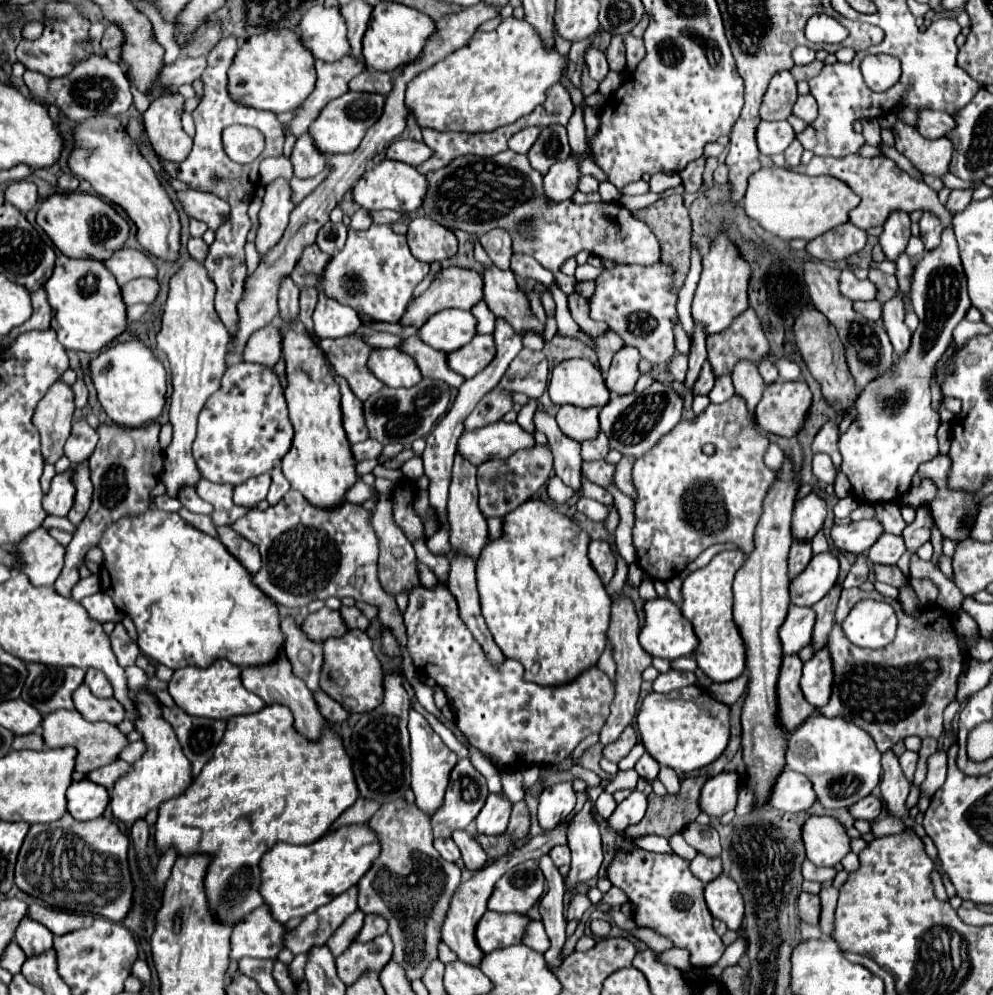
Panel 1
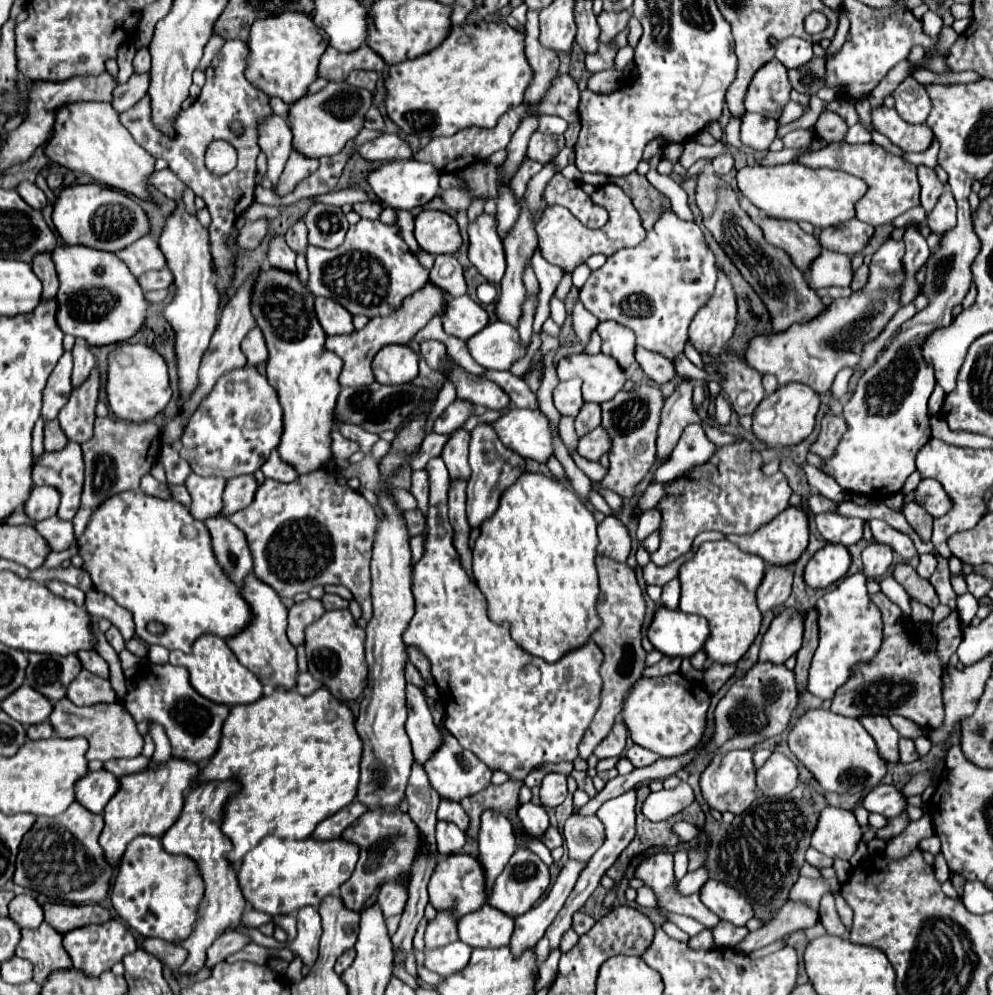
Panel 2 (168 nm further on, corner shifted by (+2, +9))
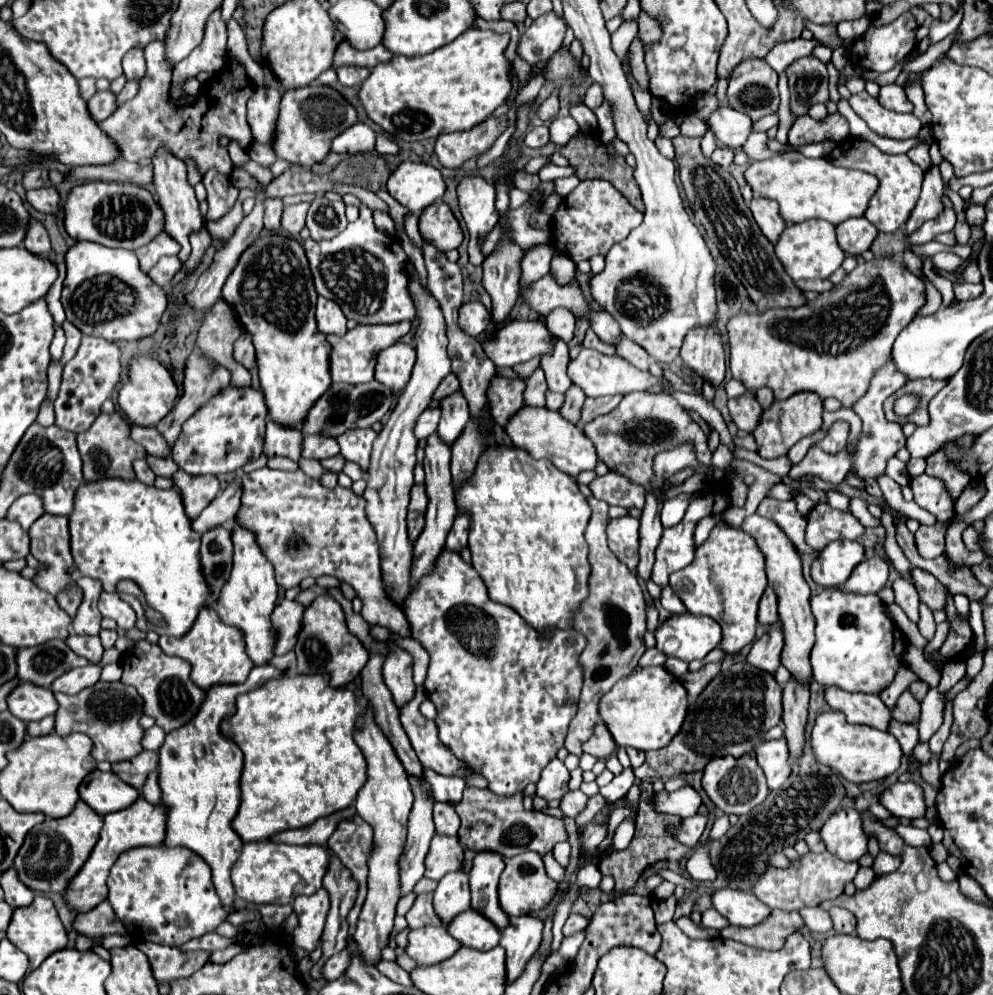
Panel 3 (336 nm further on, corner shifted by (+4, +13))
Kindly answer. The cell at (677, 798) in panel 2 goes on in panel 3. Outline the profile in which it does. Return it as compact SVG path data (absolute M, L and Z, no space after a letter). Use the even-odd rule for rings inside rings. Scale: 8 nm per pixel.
M686 784L676 792L666 792L666 790L654 792L650 804L656 812L676 814L680 818L688 818L688 816L694 816L698 812L702 800L700 800L700 794L690 784Z

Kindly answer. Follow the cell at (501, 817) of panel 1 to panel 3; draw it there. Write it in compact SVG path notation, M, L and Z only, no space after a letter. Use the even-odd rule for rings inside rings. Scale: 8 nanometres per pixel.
M480 852L474 858L470 870L470 890L472 890L472 908L492 920L500 930L508 924L508 916L498 904L498 878L504 870L504 858L498 852Z

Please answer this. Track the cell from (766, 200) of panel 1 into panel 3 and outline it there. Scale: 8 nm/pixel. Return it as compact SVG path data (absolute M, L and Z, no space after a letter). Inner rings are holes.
M782 154L772 156L768 160L752 162L744 172L744 178L754 190L754 194L776 200L780 204L780 214L788 224L804 222L810 218L840 224L852 216L862 216L868 206L868 200L878 188L878 180L872 174L838 168L824 158L814 160L802 154Z

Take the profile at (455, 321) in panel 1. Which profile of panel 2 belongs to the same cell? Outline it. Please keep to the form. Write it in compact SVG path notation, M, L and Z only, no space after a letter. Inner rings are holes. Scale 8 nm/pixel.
M464 294L448 302L446 314L442 314L442 322L448 334L468 340L488 326L488 314L478 302Z

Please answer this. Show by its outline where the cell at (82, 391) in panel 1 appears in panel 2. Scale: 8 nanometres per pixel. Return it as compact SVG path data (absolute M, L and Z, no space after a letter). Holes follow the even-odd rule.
M76 340L74 348L72 348L72 354L74 354L74 370L72 370L72 384L74 386L80 386L90 370L94 368L94 356L86 344L86 340Z

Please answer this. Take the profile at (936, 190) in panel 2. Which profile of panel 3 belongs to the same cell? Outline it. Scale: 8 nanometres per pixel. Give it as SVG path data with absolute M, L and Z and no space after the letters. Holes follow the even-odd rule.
M920 144L920 146L916 146L916 148L912 148L910 152L908 152L908 156L924 170L924 172L928 172L930 170L930 166L932 166L932 160L930 160L930 154L928 154L928 146L926 144Z

